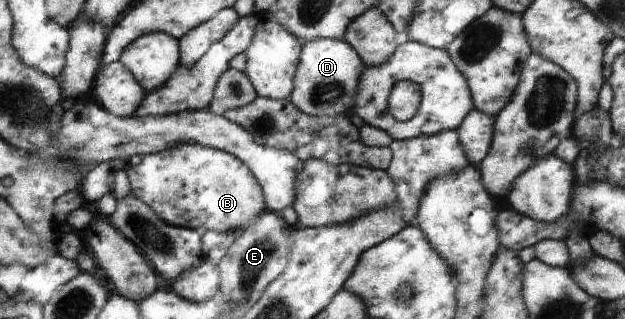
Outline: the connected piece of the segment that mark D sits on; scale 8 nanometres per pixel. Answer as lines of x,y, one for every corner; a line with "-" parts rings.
315,38
305,42
290,101
311,116
351,117
354,114
359,77
365,68
360,54
344,40

